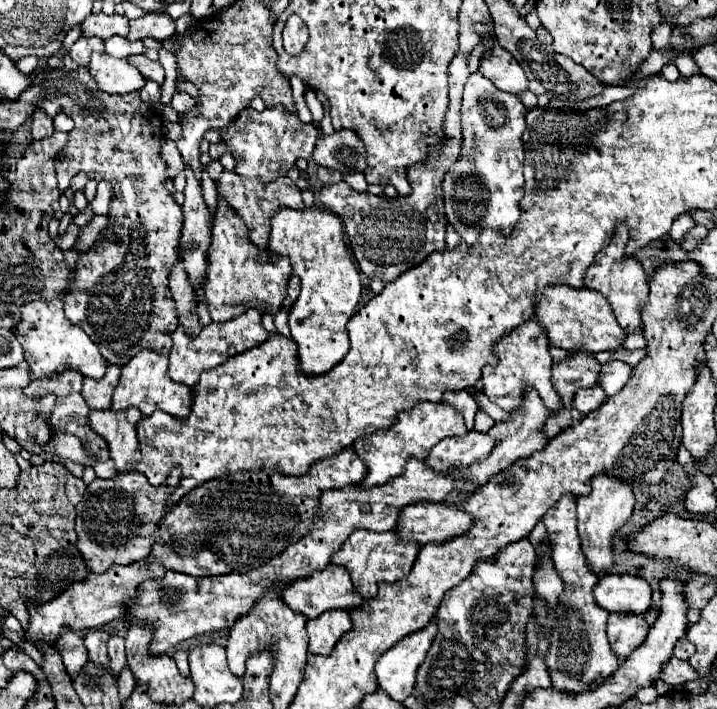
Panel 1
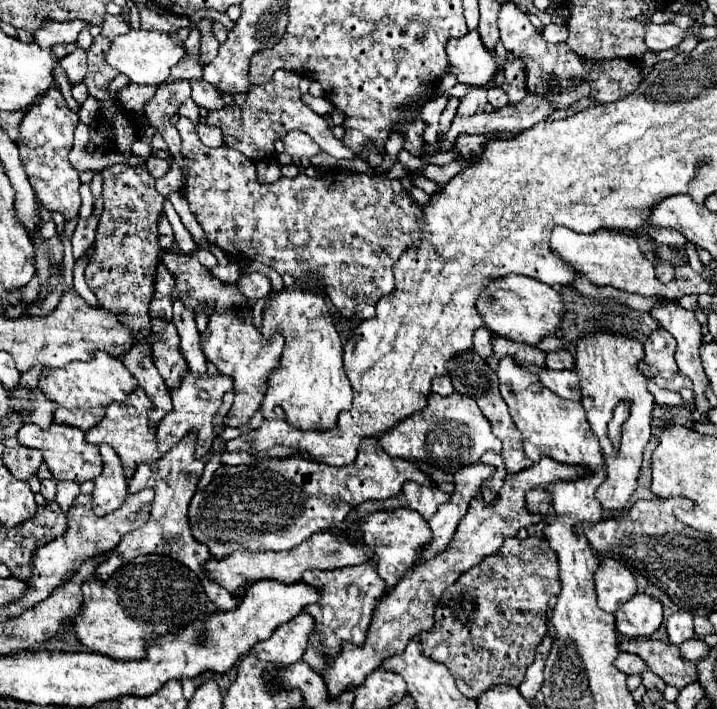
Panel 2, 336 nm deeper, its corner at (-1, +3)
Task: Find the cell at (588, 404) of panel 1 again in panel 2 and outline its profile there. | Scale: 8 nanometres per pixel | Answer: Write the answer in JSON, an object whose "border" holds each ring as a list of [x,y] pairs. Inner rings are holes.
{"border":[[[547,369],[545,373],[539,373],[537,377],[549,391],[553,391],[559,397],[571,399],[571,401],[581,399],[581,385],[579,385],[579,377],[575,371],[551,371],[551,369]]]}

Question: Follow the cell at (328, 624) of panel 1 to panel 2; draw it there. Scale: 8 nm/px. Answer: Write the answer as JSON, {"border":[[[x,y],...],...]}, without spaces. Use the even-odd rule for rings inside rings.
{"border":[[[301,613],[291,621],[279,625],[269,639],[253,645],[253,651],[261,661],[293,665],[301,661],[307,647],[307,637],[313,627],[313,617],[309,613]]]}

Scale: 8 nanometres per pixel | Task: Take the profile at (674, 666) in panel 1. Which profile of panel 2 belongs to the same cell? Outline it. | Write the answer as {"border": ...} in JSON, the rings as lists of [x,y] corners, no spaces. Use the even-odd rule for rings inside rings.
{"border":[[[619,653],[613,665],[615,665],[621,673],[625,673],[625,675],[641,673],[641,671],[647,669],[647,665],[645,665],[643,659],[639,659],[637,655],[629,655],[629,653]]]}

